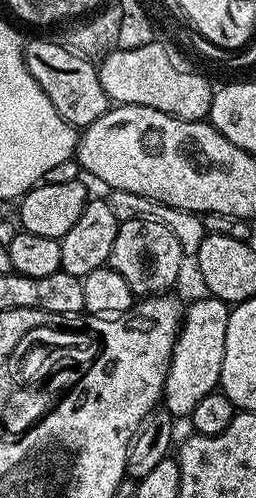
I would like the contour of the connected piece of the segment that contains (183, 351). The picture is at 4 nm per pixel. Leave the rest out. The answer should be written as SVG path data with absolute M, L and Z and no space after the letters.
M203 296L185 308L180 333L176 336L168 374L164 380L162 405L176 419L191 418L198 402L206 399L206 395L217 392L222 375L222 355L226 355L226 323L230 305L217 297Z

